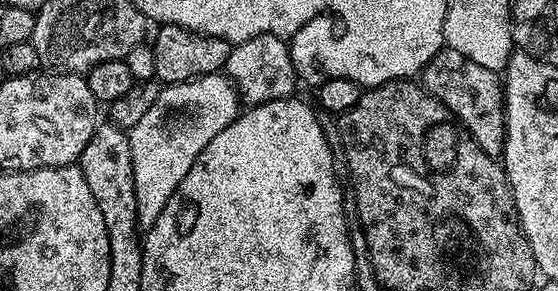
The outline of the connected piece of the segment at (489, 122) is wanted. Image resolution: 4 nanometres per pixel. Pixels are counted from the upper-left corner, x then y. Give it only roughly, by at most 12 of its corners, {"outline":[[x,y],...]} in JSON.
{"outline":[[449,48],[422,71],[482,152],[504,152],[499,73]]}

